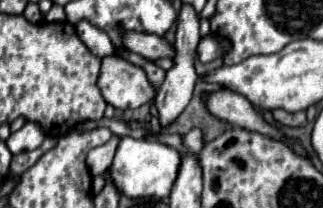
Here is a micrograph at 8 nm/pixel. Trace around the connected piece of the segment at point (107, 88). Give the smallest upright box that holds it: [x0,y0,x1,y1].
[98,57,156,109]

